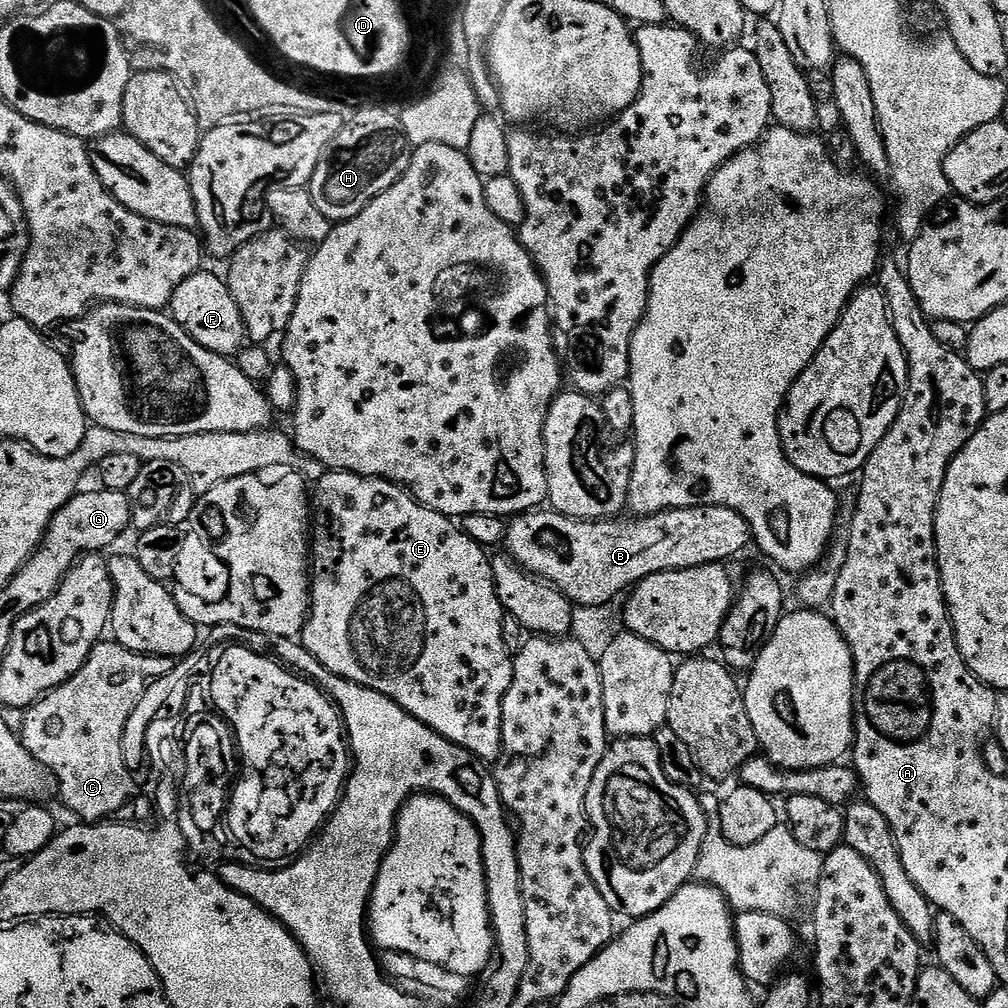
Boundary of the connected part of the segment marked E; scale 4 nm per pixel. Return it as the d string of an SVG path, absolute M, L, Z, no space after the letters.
M335 470L325 471L321 480L315 481L314 495L310 500L311 507L314 509L314 523L310 528L310 611L308 614L308 623L305 624L302 633L302 643L304 649L322 666L326 666L334 674L338 674L344 680L353 680L356 684L361 684L364 688L373 688L375 692L381 692L383 696L389 696L393 702L402 706L412 716L418 718L422 723L433 728L438 734L442 734L447 740L450 740L462 746L467 752L472 753L478 760L485 762L495 762L500 756L500 749L504 746L504 699L512 685L512 661L513 653L506 650L504 641L504 617L506 615L504 607L500 605L500 599L496 593L496 583L492 573L492 561L489 553L478 542L474 542L464 533L463 527L453 517L443 516L434 510L430 510L426 505L420 504L413 498L401 485L393 484L390 480L381 480L375 476L359 476L353 472L337 472Z

